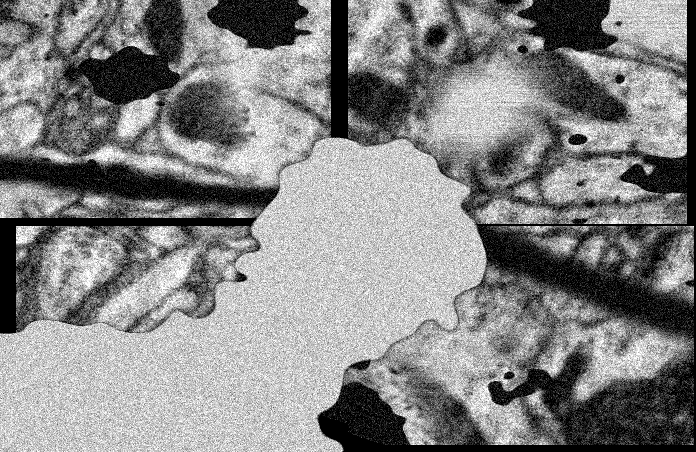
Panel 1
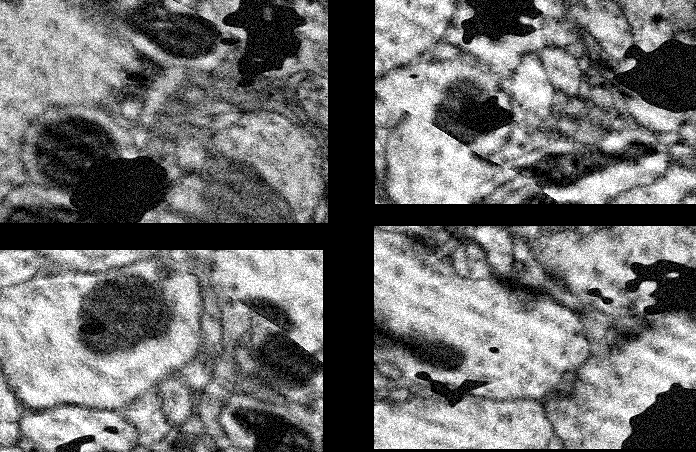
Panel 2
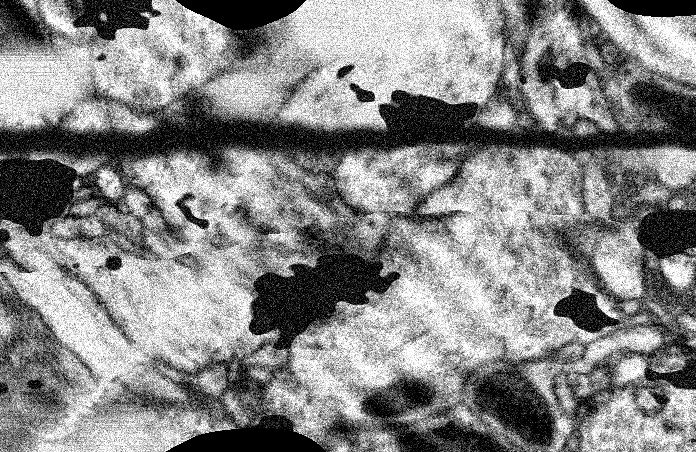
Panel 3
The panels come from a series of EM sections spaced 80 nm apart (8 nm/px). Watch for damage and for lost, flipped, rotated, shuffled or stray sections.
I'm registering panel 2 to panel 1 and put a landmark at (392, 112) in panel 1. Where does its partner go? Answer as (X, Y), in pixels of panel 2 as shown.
(276, 364)

